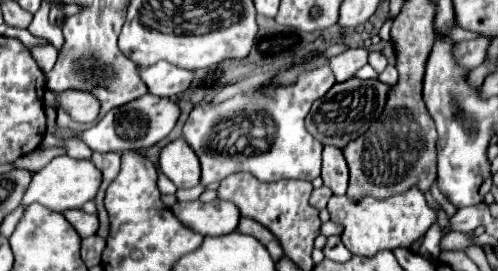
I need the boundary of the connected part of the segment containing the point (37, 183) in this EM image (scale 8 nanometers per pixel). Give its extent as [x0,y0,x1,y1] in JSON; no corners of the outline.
[22,154,102,212]

